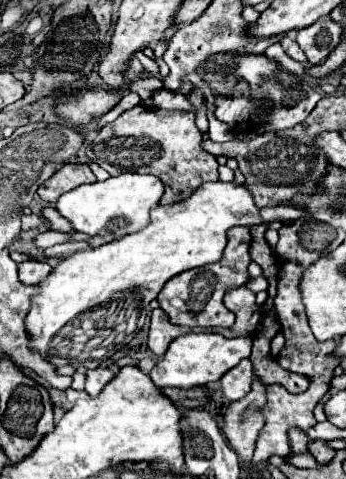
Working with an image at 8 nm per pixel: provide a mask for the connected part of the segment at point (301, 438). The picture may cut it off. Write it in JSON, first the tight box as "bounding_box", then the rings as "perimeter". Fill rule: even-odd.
{"bounding_box":[287,427,309,457],"perimeter":[[[299,427],[289,429],[289,445],[291,445],[291,451],[289,451],[287,457],[299,455],[299,453],[309,453],[309,451],[307,451],[307,445],[309,445],[309,435],[307,435],[307,431],[303,431],[303,429],[299,429]]]}

